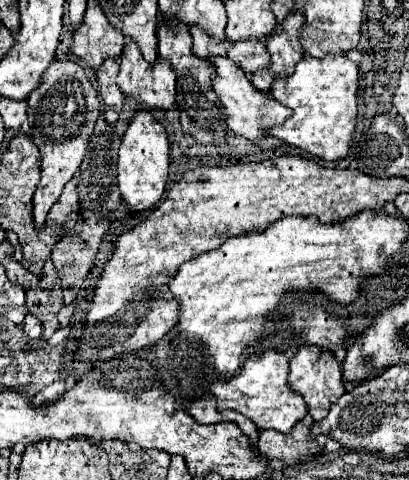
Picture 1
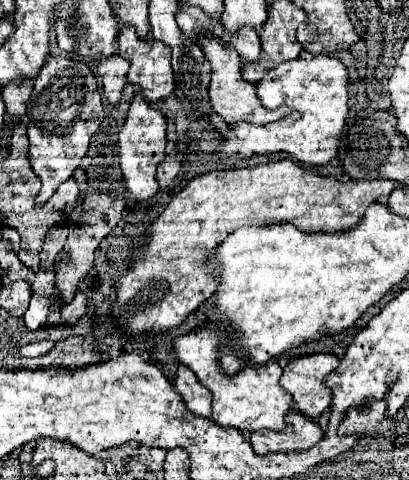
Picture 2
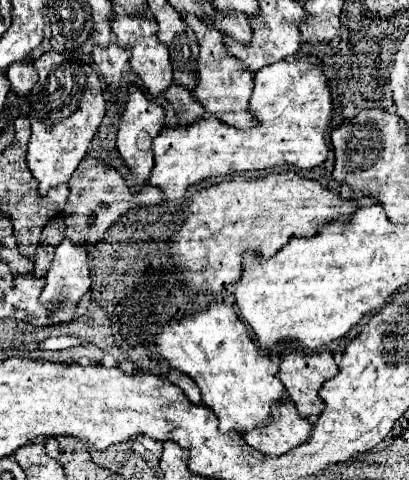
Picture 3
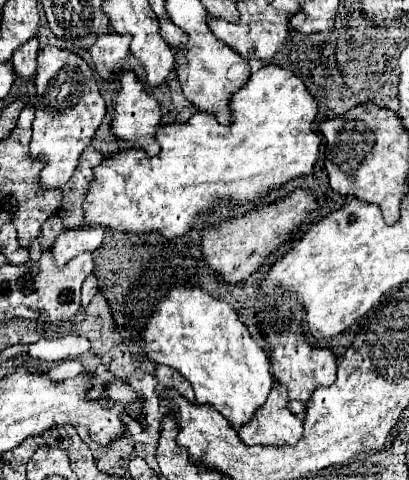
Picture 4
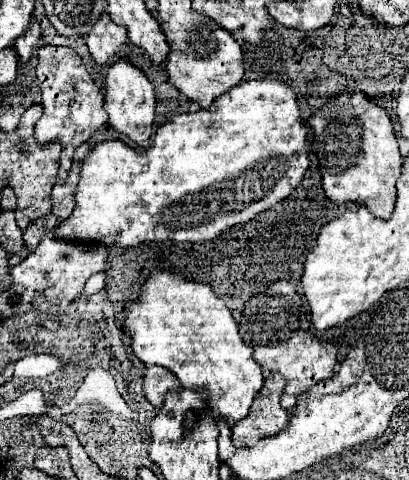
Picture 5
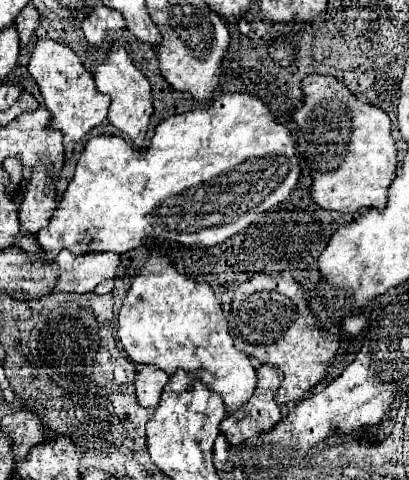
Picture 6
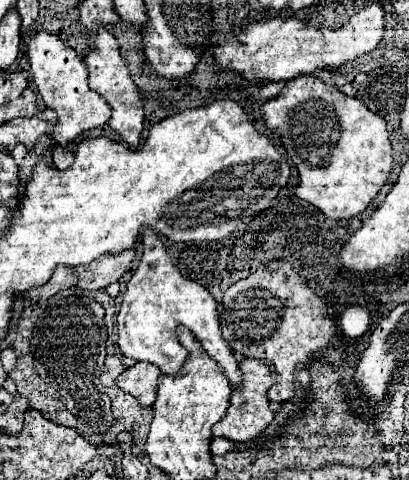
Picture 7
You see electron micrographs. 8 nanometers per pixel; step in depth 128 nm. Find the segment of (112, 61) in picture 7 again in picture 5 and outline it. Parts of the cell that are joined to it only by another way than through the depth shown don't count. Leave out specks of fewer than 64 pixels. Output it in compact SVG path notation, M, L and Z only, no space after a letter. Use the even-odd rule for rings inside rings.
M116 62L108 68L106 76L106 104L108 112L108 122L114 130L126 134L136 146L140 148L150 148L150 136L152 136L152 124L154 124L154 114L156 114L156 96L154 88L144 76L142 70L132 66L130 62Z

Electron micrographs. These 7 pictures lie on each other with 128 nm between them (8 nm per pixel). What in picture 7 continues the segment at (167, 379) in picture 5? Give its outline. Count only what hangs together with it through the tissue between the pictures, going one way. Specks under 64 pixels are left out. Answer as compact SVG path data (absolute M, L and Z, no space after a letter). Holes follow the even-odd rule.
M136 362L132 368L128 368L120 378L118 386L126 392L130 392L142 406L150 408L156 400L156 390L158 390L158 378L160 378L160 368L150 362Z

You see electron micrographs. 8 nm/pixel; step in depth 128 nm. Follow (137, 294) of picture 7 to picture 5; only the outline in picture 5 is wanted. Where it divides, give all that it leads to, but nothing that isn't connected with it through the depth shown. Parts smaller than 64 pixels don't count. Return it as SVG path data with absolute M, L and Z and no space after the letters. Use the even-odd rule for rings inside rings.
M156 272L146 280L142 288L140 302L128 310L126 326L132 334L132 350L144 364L164 366L180 378L180 384L190 390L204 390L206 392L206 406L222 416L230 426L240 422L250 412L250 404L264 386L264 376L260 364L252 358L252 348L244 344L238 324L232 318L230 308L212 292L208 284L190 282L176 274Z

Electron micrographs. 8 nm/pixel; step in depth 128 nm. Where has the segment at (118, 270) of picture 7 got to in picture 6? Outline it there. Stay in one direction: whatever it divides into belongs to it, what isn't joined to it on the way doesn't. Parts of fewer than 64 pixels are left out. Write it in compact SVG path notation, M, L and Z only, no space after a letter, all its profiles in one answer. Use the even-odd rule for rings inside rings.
M64 250L56 260L48 264L56 264L58 270L58 282L56 290L52 288L52 294L56 292L92 292L94 286L98 286L102 280L114 278L118 268L118 254L110 252L88 252L84 256L72 256L72 252Z

